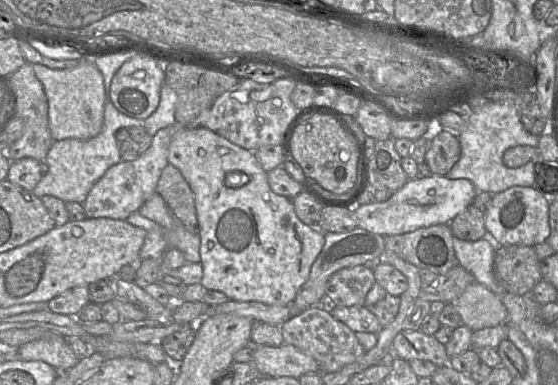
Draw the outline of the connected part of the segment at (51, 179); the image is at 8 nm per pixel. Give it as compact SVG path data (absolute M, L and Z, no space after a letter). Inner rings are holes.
M107 100L104 106L103 127L97 136L86 140L67 138L53 143L45 158L48 171L42 175L39 183L33 189L34 194L39 198L51 195L65 203L83 204L93 185L110 167L121 161L116 131L120 128L133 126L144 126L144 120L123 114L111 101Z

